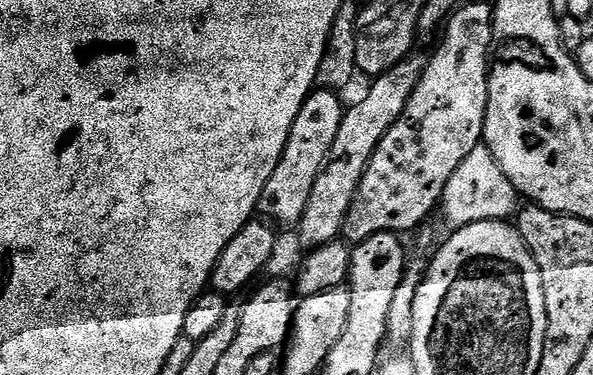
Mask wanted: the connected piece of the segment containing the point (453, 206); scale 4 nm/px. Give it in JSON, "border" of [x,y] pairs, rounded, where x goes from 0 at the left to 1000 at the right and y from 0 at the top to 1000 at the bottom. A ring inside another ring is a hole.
{"border":[[[820,389],[793,400],[786,421],[779,421],[779,443],[766,453],[759,485],[752,485],[749,525],[744,528],[739,555],[749,563],[749,587],[757,597],[757,611],[784,608],[799,592],[826,592],[828,587],[855,589],[868,579],[874,565],[874,515],[870,499],[847,464],[847,443],[826,411]]]}

